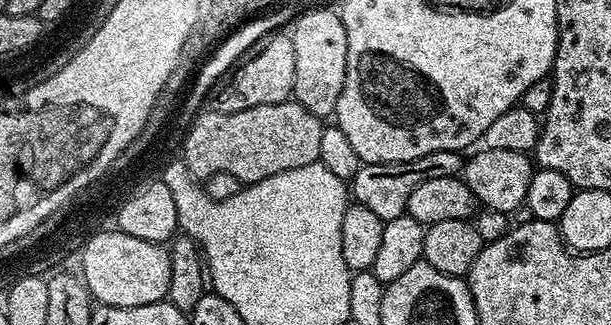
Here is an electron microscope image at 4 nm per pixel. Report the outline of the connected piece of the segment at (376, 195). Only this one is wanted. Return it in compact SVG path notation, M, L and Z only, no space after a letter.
M435 152L405 164L366 164L361 166L356 177L351 180L350 196L355 203L366 206L371 213L387 222L405 215L410 192L419 183L426 182L430 178L459 177L461 172L462 156L460 152Z

